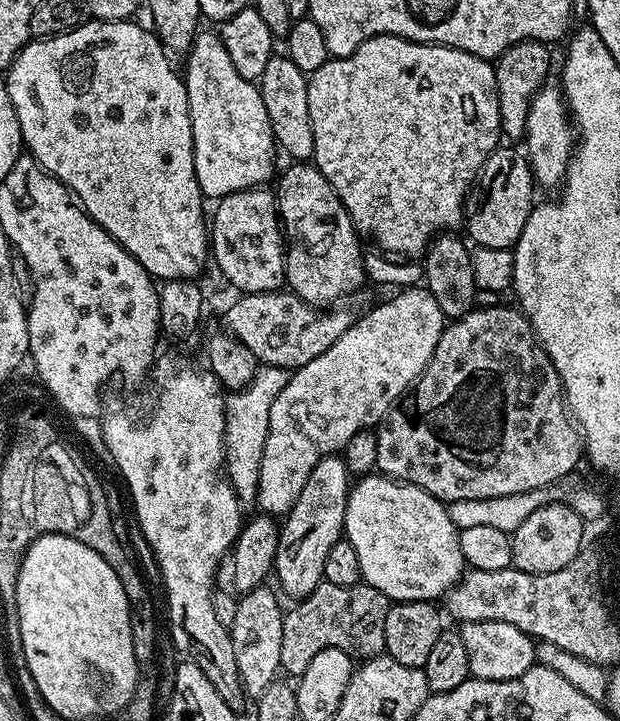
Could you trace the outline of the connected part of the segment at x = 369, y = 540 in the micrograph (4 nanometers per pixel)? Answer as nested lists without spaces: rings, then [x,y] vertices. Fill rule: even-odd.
[[[369,474],[351,485],[344,511],[344,536],[358,554],[361,581],[392,602],[439,601],[466,571],[460,529],[450,522],[445,501],[389,476]]]

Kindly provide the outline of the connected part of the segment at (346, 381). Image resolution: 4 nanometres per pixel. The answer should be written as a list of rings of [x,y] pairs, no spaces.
[[[408,286],[397,292],[400,293],[397,296],[390,297],[389,300],[382,301],[377,308],[369,307],[363,315],[352,323],[350,330],[346,330],[346,334],[342,334],[342,338],[338,338],[338,342],[334,342],[334,346],[330,346],[330,350],[318,354],[318,358],[314,358],[314,362],[306,362],[306,366],[295,369],[289,375],[286,387],[282,389],[282,394],[278,394],[278,398],[274,398],[274,406],[270,406],[270,430],[266,434],[266,450],[262,450],[262,470],[260,471],[258,494],[256,495],[256,504],[261,513],[273,518],[287,516],[288,511],[294,506],[298,494],[302,494],[302,486],[306,486],[306,478],[310,478],[310,470],[314,470],[314,466],[318,466],[320,459],[329,450],[344,449],[350,442],[350,438],[354,438],[354,434],[375,429],[384,419],[385,414],[392,409],[392,405],[397,403],[415,385],[421,374],[426,370],[426,366],[434,354],[434,346],[438,346],[438,338],[442,338],[444,333],[446,317],[442,314],[442,310],[438,310],[438,302],[434,302],[434,298],[429,294],[427,287]]]

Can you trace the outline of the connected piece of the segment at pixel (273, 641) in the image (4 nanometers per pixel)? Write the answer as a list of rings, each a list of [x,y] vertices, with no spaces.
[[[261,586],[243,593],[236,601],[238,611],[234,613],[234,626],[230,630],[234,642],[234,658],[238,658],[240,680],[247,695],[252,698],[262,695],[278,679],[281,671],[282,622],[285,609],[280,608],[281,597],[277,596],[268,586]]]

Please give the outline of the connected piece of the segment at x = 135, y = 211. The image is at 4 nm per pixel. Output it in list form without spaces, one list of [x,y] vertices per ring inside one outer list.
[[[89,19],[87,22],[79,24],[74,30],[64,32],[60,36],[49,36],[47,38],[33,38],[25,44],[24,49],[17,54],[16,60],[6,70],[6,83],[8,93],[10,94],[10,102],[14,106],[14,114],[18,118],[18,126],[20,127],[20,139],[23,147],[34,157],[38,163],[45,168],[50,175],[58,178],[63,184],[68,186],[69,192],[76,197],[81,208],[87,212],[90,218],[94,218],[94,222],[98,222],[98,226],[102,226],[102,230],[106,230],[106,234],[110,234],[114,239],[125,248],[128,253],[134,258],[138,258],[138,262],[142,262],[142,266],[149,272],[157,281],[163,282],[166,280],[191,280],[199,277],[205,271],[206,265],[210,260],[210,228],[206,223],[206,212],[204,216],[204,203],[206,197],[204,191],[198,186],[198,178],[194,174],[194,150],[192,149],[192,127],[190,126],[190,110],[188,109],[188,95],[186,94],[186,86],[179,71],[172,69],[172,64],[169,53],[166,51],[163,44],[160,43],[159,36],[155,31],[143,28],[140,24],[132,24],[131,19],[126,20],[97,20]]]

